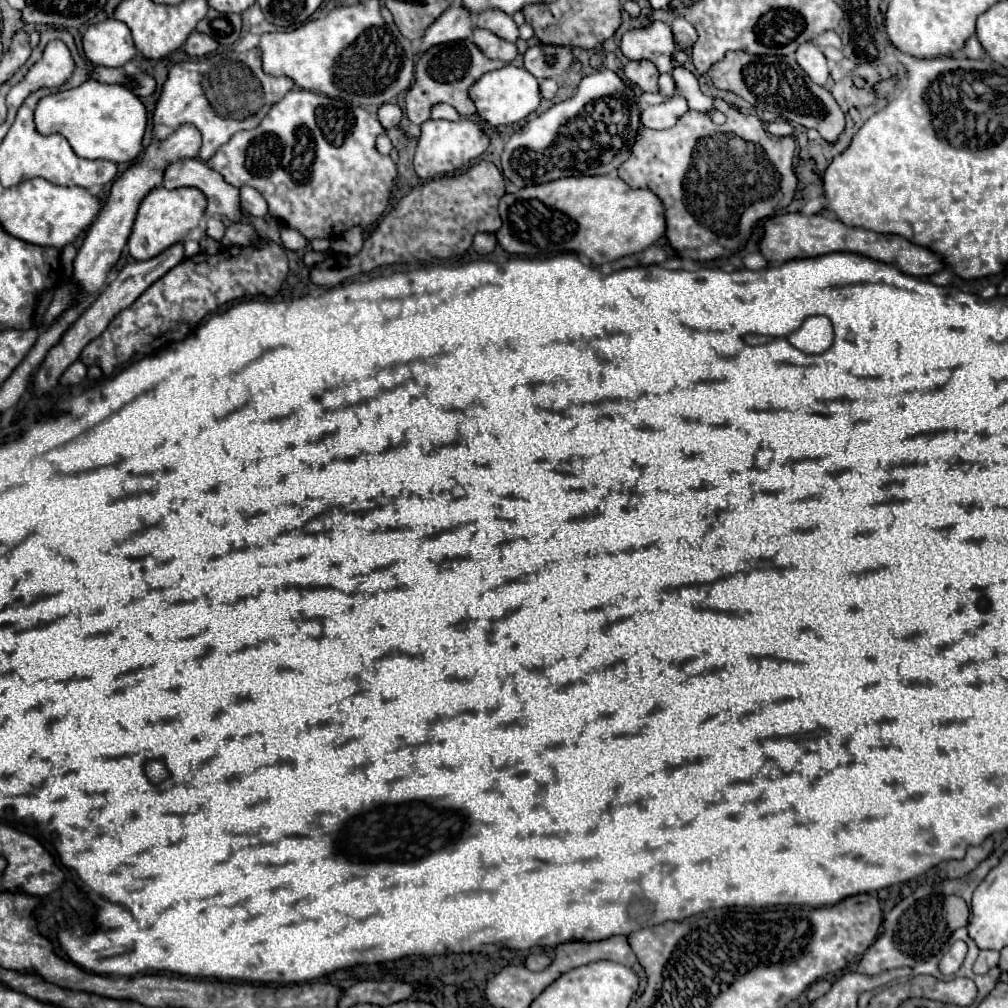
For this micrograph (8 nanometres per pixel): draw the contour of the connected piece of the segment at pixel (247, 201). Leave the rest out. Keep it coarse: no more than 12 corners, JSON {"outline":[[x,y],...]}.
{"outline":[[240,188],[240,204],[252,216],[264,218],[268,204],[258,190]]}

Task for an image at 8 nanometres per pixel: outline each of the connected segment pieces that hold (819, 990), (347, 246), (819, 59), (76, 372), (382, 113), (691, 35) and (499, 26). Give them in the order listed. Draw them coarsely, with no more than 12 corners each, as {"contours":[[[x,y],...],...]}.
{"contours":[[[818,980],[808,988],[808,1000],[824,996],[830,990],[828,980]],[[360,226],[350,228],[330,248],[354,256],[364,242]],[[806,42],[796,50],[796,62],[824,86],[830,72],[828,60],[816,44]],[[76,362],[62,374],[60,384],[78,384],[86,376],[84,362]],[[384,104],[376,118],[388,130],[400,122],[402,108]],[[684,18],[672,22],[674,42],[690,50],[696,42],[696,30]],[[488,8],[476,26],[508,42],[518,40],[516,22],[498,8]]]}

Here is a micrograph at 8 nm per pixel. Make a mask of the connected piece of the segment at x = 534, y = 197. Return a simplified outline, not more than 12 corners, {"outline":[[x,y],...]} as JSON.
{"outline":[[612,176],[526,186],[498,204],[510,254],[594,264],[666,230],[648,188]]}

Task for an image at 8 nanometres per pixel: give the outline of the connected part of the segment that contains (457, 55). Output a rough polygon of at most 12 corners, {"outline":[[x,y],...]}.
{"outline":[[470,40],[428,48],[406,94],[414,124],[446,102],[476,112],[468,88],[506,62]]}

